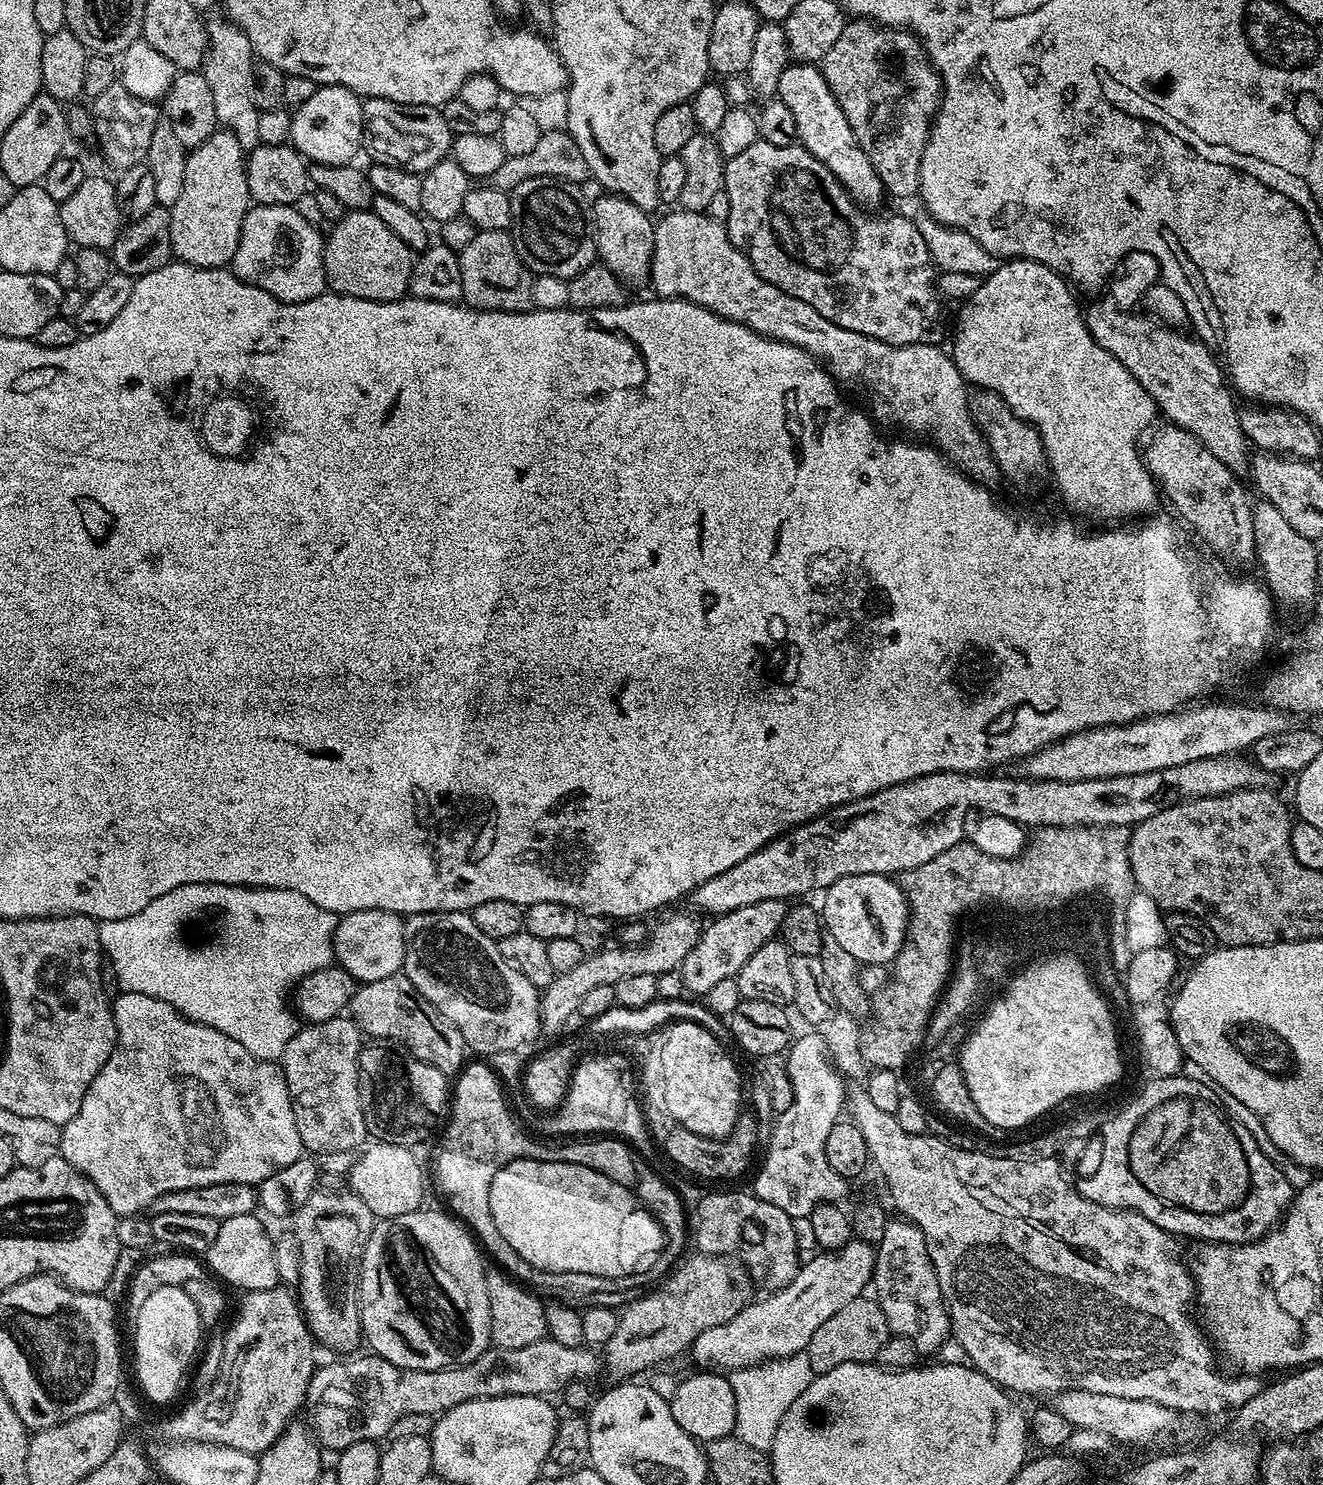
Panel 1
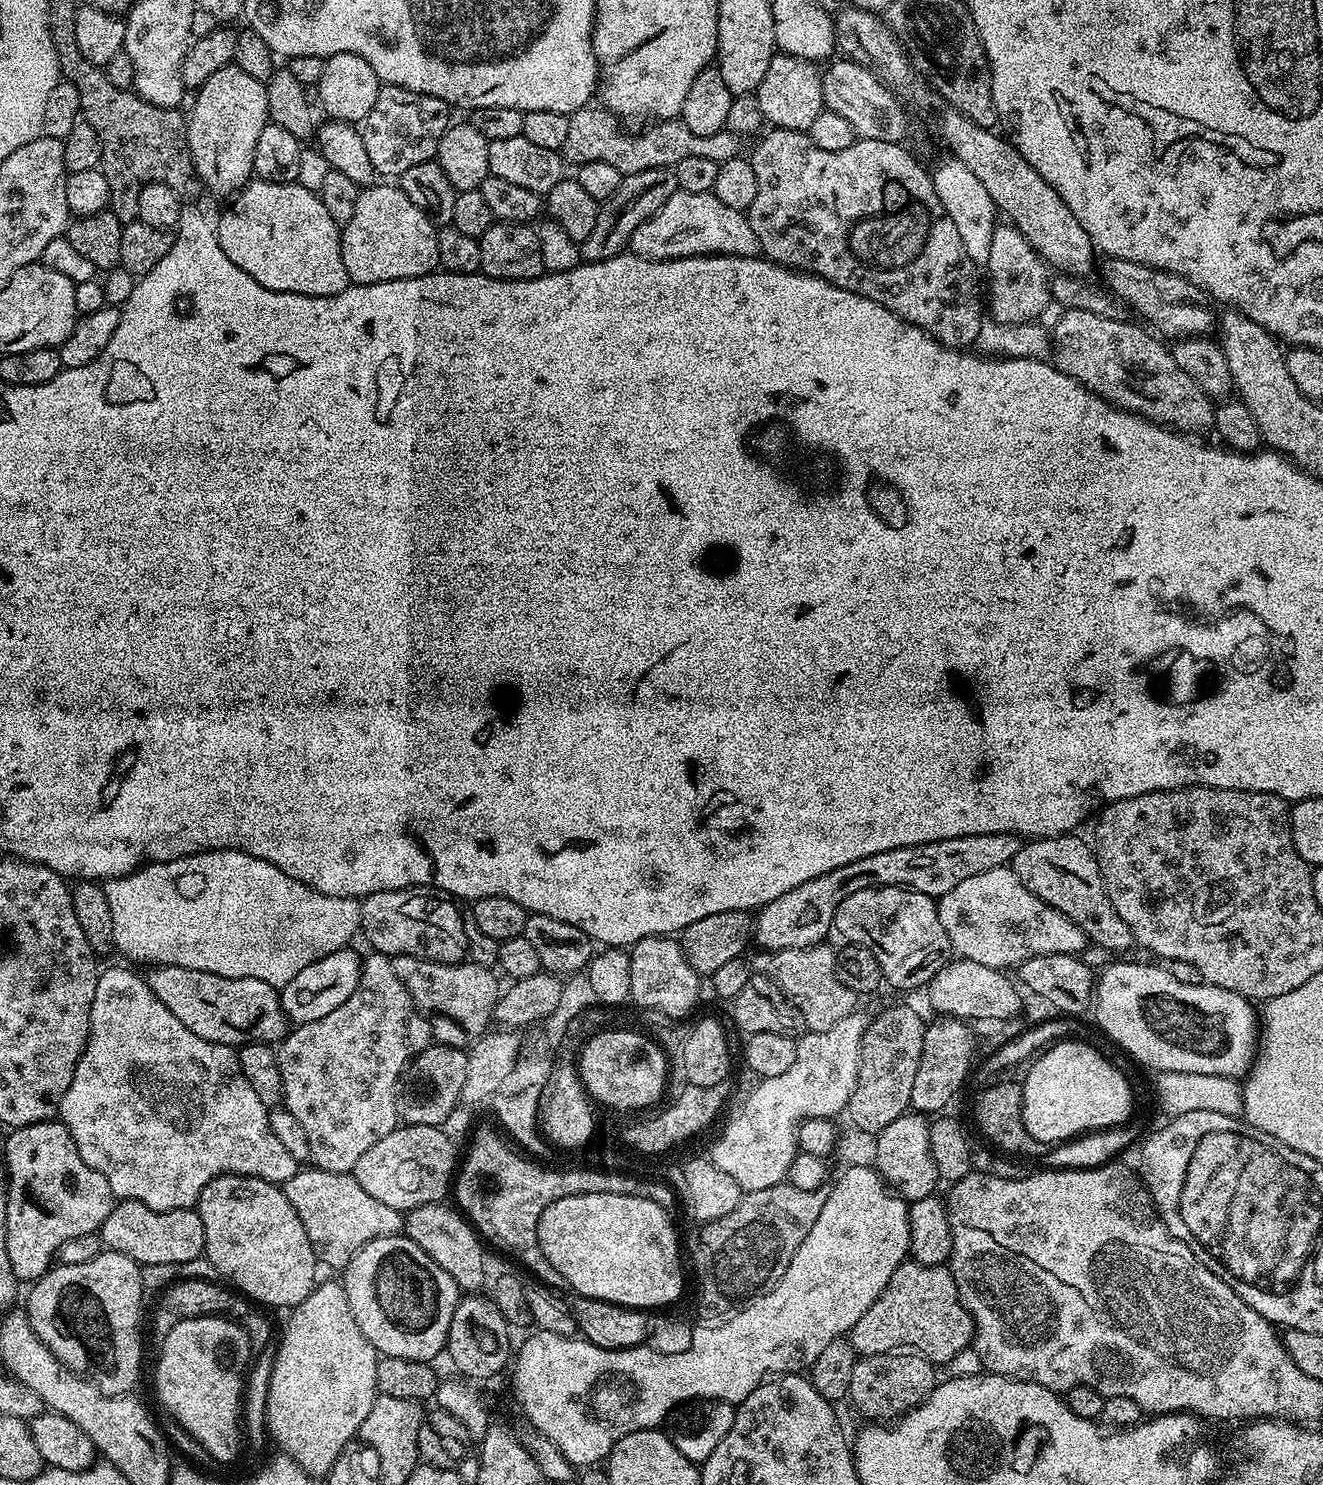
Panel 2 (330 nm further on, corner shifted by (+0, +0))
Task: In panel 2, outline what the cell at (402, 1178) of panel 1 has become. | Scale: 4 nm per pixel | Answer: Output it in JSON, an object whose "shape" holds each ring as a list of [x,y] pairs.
{"shape":[[[447,1203],[423,1204],[408,1209],[402,1220],[402,1228],[415,1244],[422,1246],[461,1290],[476,1290],[484,1280],[484,1248],[481,1237],[471,1223],[455,1207],[447,1208]]]}

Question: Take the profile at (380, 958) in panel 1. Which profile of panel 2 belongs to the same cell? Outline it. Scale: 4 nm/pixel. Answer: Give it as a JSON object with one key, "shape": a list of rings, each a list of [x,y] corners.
{"shape":[[[351,947],[339,948],[298,970],[294,978],[290,978],[279,989],[280,1005],[285,1016],[293,1025],[314,1022],[318,1018],[326,1018],[330,1010],[338,1010],[350,994],[354,994],[360,987],[361,953],[352,952]]]}

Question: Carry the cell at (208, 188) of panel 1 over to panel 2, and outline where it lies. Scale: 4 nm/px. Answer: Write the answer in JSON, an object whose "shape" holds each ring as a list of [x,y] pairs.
{"shape":[[[229,66],[218,70],[195,93],[192,116],[187,117],[188,145],[196,176],[216,196],[240,191],[253,179],[254,142],[270,123],[266,106],[267,87],[242,70]]]}

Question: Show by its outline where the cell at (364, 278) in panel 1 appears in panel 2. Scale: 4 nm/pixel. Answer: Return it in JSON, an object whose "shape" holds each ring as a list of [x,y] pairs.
{"shape":[[[377,182],[365,187],[358,198],[358,206],[354,206],[354,218],[342,226],[340,249],[342,262],[346,266],[346,274],[353,285],[381,284],[391,280],[409,280],[419,276],[427,276],[437,271],[438,258],[437,225],[395,183]]]}

